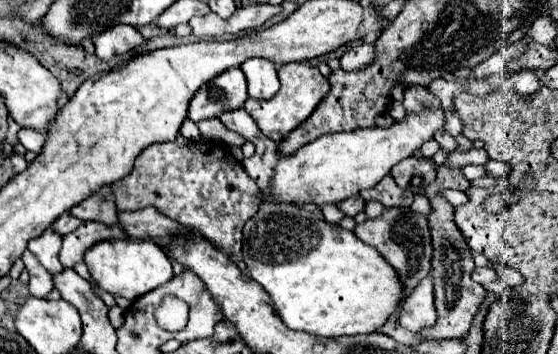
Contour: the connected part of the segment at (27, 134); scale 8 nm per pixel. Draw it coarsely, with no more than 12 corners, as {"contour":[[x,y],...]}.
{"contour":[[22,128],[17,136],[27,151],[40,153],[45,136]]}

